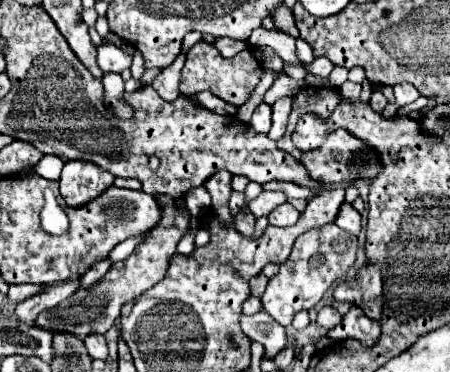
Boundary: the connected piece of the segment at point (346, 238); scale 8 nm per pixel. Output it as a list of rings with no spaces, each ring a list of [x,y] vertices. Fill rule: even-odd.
[[[326,224],[322,228],[314,228],[298,236],[294,248],[286,262],[280,264],[280,274],[270,278],[268,288],[262,296],[264,310],[274,316],[282,326],[288,326],[296,312],[314,308],[320,298],[332,288],[338,280],[346,278],[348,270],[356,260],[356,236],[338,228],[336,224]]]

